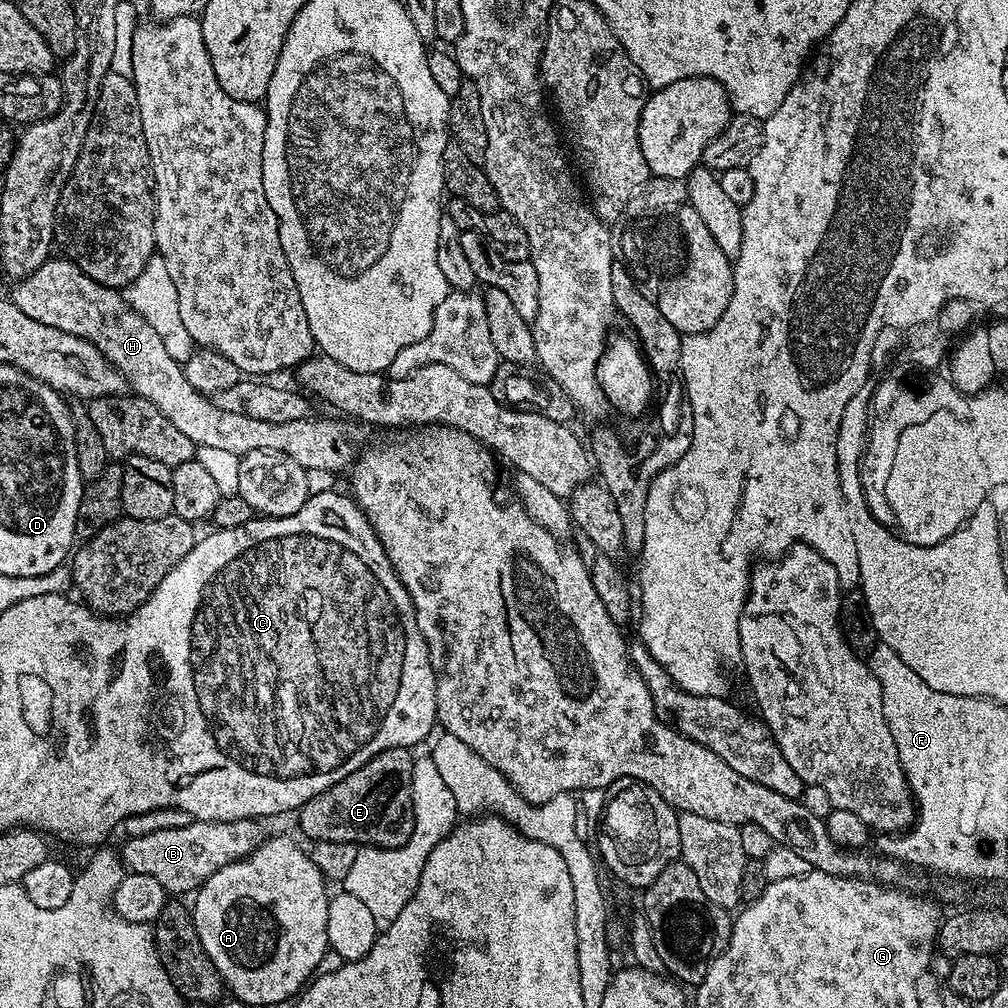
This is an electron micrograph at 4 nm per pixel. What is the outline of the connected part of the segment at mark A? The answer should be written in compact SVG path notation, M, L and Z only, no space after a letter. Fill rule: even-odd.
M288 836L265 839L243 860L231 861L201 884L191 901L192 921L198 930L202 950L214 962L224 980L225 989L241 1005L269 1004L293 999L317 975L323 955L329 950L327 940L327 892L324 876L314 866L311 855Z

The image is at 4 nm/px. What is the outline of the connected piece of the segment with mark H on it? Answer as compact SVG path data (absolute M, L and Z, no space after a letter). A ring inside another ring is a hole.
M49 258L45 264L38 266L34 274L15 281L11 286L10 299L22 314L34 318L34 322L42 322L45 326L55 326L57 330L66 330L66 334L74 334L83 340L89 340L101 354L128 380L129 389L135 395L141 396L146 402L158 406L190 442L194 442L197 448L211 446L214 449L225 449L228 453L237 456L245 456L254 450L266 450L267 452L281 452L286 458L294 458L298 466L302 466L309 473L315 472L340 472L351 469L358 456L358 447L352 441L352 432L340 420L291 420L290 422L262 422L262 418L250 418L246 414L234 414L230 410L222 410L213 399L203 396L190 382L186 382L184 366L166 351L166 342L158 338L154 326L142 318L142 314L135 312L128 305L127 299L117 289L107 288L94 278L85 274L77 264L73 264L67 258Z

